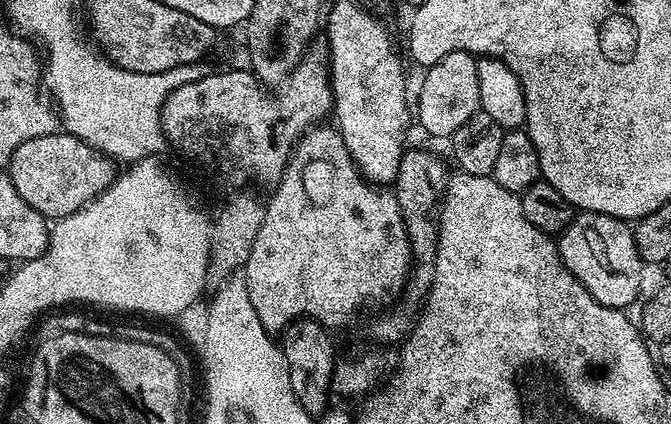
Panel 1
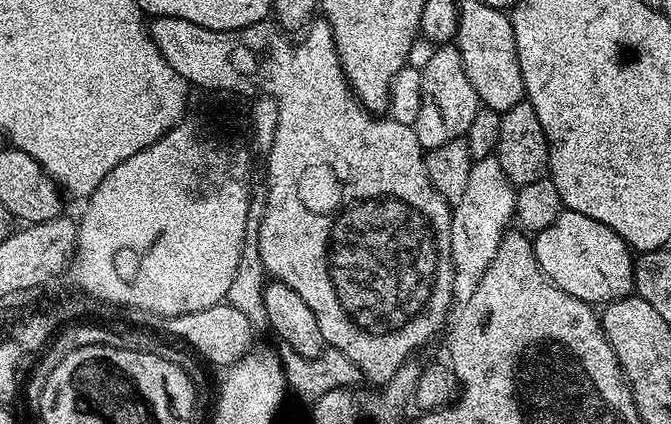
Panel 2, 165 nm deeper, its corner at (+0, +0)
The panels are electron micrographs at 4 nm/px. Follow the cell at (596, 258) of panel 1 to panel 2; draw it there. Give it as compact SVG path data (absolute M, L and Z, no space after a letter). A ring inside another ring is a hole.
M563 211L546 230L535 233L532 249L538 266L566 294L603 306L634 292L634 252L610 226L586 214Z

